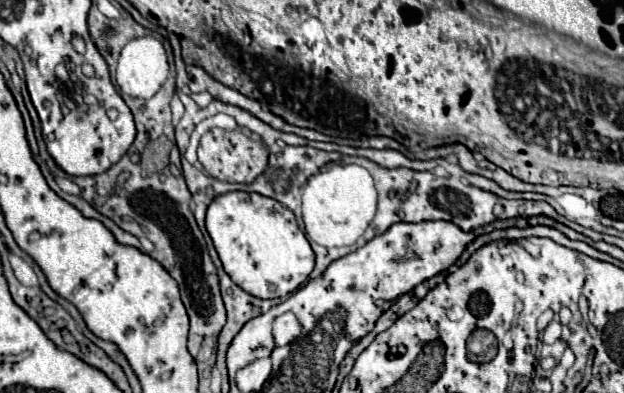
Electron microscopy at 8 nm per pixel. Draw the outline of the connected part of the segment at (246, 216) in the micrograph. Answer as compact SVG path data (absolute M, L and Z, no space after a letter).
M232 191L218 195L206 211L206 231L230 279L260 299L286 297L308 279L314 269L314 251L298 229L294 213L270 197Z

